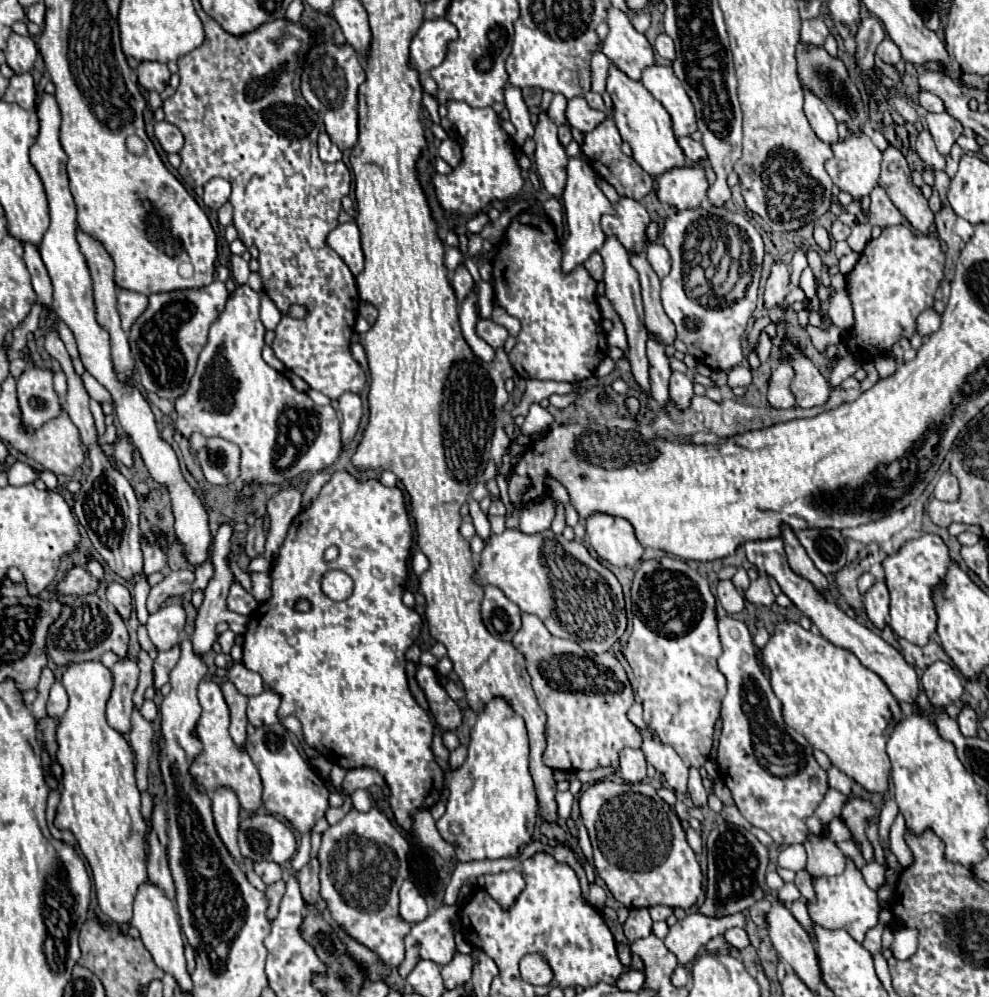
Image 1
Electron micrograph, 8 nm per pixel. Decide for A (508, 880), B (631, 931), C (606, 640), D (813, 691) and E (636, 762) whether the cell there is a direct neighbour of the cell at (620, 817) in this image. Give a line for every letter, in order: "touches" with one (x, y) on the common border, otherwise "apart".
A: apart
B: touches (639, 908)
C: apart
D: apart
E: touches (631, 783)

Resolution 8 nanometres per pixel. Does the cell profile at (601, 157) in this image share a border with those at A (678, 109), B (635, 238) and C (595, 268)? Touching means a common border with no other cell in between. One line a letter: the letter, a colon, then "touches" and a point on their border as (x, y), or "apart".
A: apart
B: touches (630, 197)
C: apart

